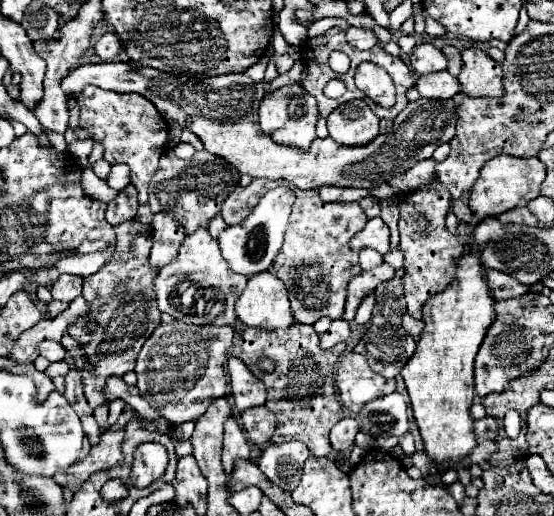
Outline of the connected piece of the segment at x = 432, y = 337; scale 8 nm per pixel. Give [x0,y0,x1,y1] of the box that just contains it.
[401,248,495,482]

